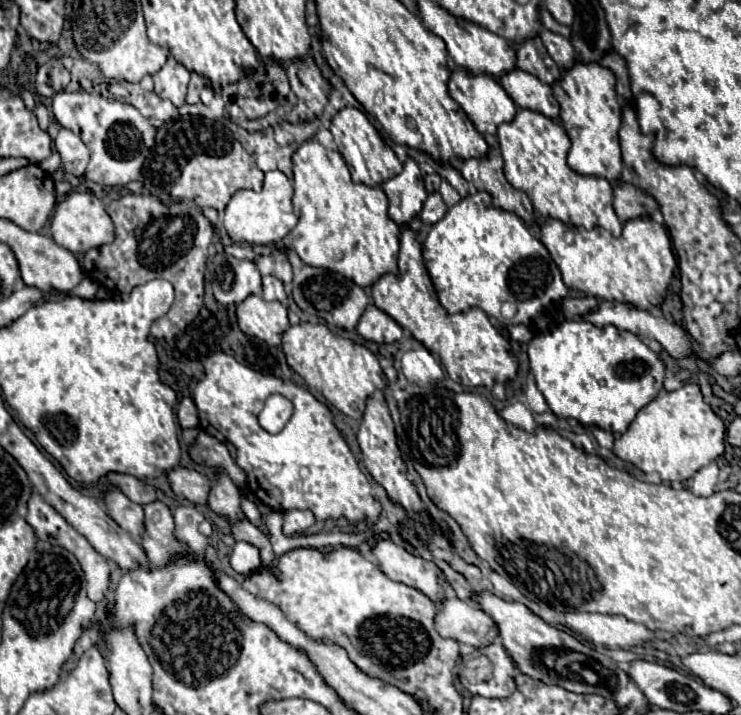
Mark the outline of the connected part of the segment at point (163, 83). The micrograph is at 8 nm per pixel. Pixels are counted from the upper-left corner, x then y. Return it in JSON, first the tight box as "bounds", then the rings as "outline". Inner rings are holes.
{"bounds":[153,56,189,108],"outline":[[[173,56],[167,58],[167,64],[157,74],[153,74],[153,92],[163,100],[171,100],[177,108],[185,104],[187,84],[189,70],[181,66]]]}

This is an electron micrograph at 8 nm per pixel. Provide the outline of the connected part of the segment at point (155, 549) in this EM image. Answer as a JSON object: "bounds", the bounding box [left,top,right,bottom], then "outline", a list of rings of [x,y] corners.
{"bounds":[139,500,185,566],"outline":[[[161,500],[145,504],[143,510],[145,510],[145,530],[141,534],[139,544],[153,566],[163,566],[163,562],[169,562],[173,554],[185,552],[185,546],[175,542],[173,516],[171,510]]]}

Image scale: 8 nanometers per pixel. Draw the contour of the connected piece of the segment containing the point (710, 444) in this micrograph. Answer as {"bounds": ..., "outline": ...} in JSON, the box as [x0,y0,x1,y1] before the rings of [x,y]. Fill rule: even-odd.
{"bounds":[613,384,723,482],"outline":[[[685,384],[673,392],[659,392],[655,400],[643,406],[629,428],[615,436],[613,454],[645,474],[657,472],[661,480],[685,482],[693,478],[701,466],[707,466],[723,454],[723,438],[723,420],[705,404],[697,384]]]}

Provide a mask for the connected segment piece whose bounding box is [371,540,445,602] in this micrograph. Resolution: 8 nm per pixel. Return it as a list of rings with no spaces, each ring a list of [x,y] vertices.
[[[379,540],[371,548],[371,554],[375,556],[381,572],[391,580],[405,582],[407,586],[421,590],[433,602],[443,602],[441,590],[445,582],[439,578],[439,568],[433,562],[409,554],[403,546],[397,546],[391,540]]]

